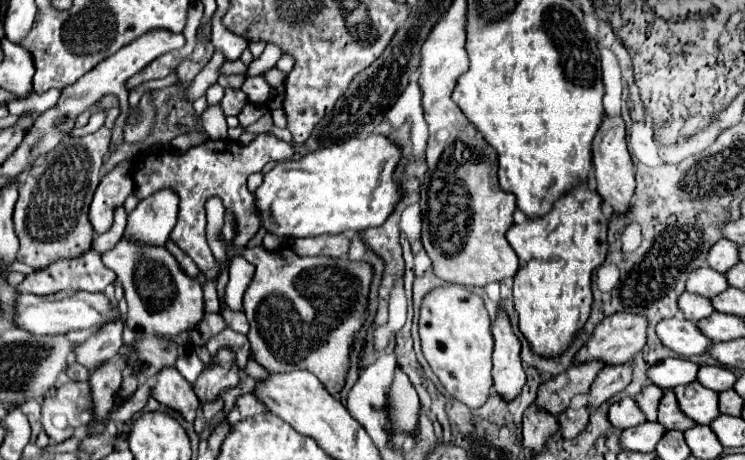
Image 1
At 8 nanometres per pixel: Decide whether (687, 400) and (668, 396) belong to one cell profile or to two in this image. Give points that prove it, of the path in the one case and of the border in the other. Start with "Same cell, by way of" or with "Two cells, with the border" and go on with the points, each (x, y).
Two cells, with the border (673, 389), (682, 414), (694, 420), (697, 425)

